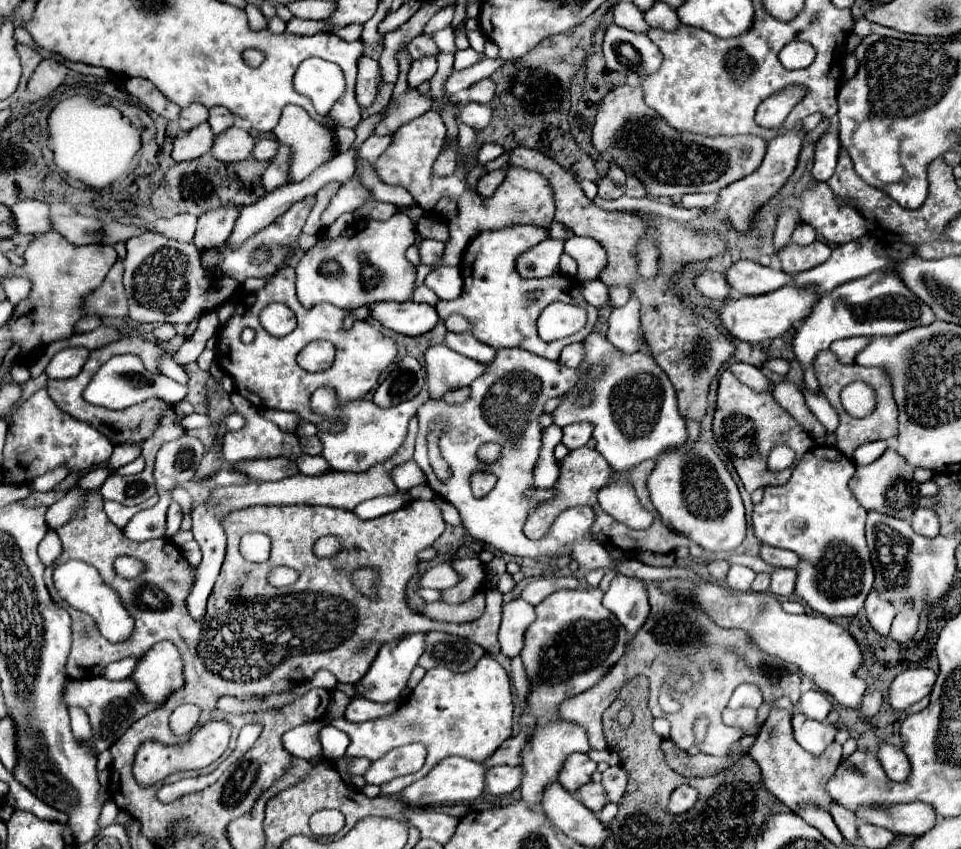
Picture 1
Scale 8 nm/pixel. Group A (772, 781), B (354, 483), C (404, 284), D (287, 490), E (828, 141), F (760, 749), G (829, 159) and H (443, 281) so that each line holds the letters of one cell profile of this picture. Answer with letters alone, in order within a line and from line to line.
A F
B D
C
E G
H

